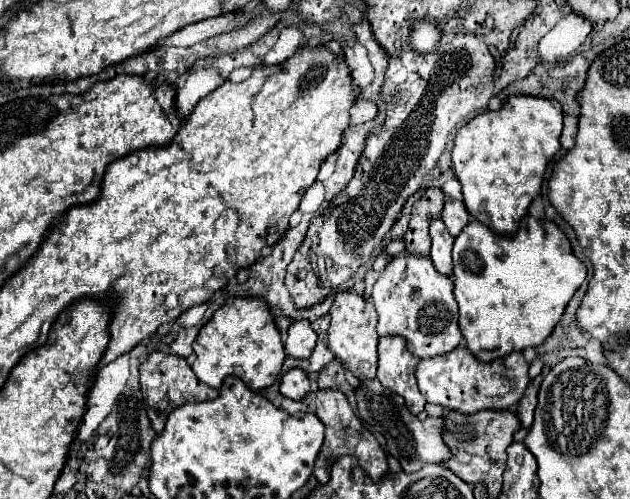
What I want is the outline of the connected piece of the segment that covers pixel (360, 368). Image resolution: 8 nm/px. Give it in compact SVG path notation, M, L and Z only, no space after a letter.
M355 291L337 293L335 303L331 307L331 325L327 331L327 347L329 351L341 359L341 363L357 377L357 379L375 379L377 377L377 311L371 303L367 303Z

